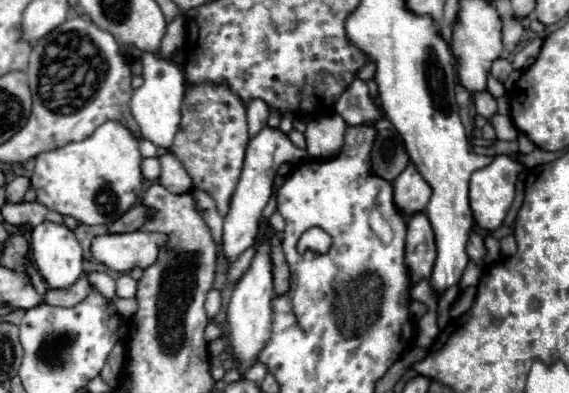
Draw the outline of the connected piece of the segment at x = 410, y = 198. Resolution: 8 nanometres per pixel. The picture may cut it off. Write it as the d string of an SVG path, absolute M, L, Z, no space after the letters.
M408 164L408 170L404 170L404 174L400 174L400 178L396 178L394 182L394 204L404 218L424 212L430 194L432 188L418 174L414 164Z

